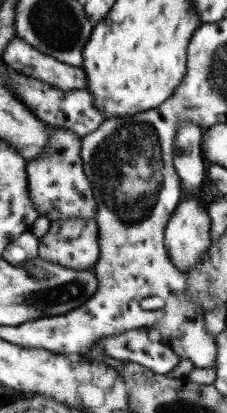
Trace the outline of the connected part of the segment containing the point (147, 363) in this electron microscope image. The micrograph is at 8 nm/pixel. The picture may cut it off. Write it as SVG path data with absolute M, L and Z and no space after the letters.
M145 328L125 331L120 335L97 340L107 355L118 361L132 361L149 368L153 373L167 375L180 363L180 356L160 340L151 340Z

